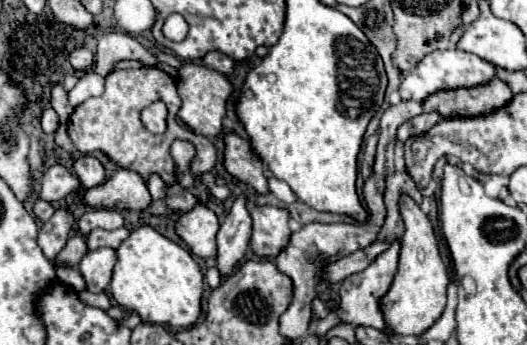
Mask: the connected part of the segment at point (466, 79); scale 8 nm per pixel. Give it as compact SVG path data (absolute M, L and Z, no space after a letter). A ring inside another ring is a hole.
M448 48L448 50L434 50L428 56L420 60L420 64L404 76L400 84L400 96L402 100L416 100L424 102L430 94L446 88L460 88L460 86L476 86L484 84L494 76L494 66L470 52L458 50L458 48Z

